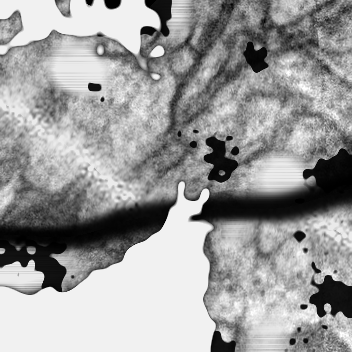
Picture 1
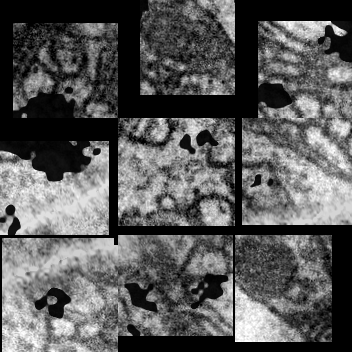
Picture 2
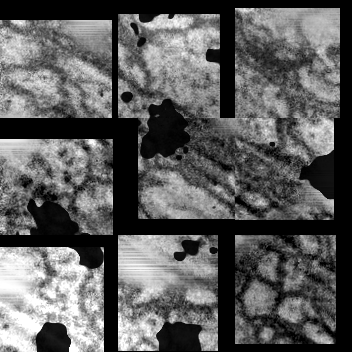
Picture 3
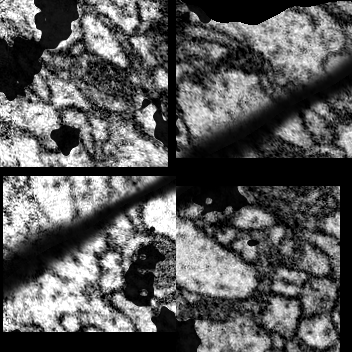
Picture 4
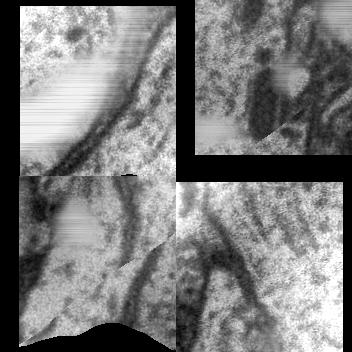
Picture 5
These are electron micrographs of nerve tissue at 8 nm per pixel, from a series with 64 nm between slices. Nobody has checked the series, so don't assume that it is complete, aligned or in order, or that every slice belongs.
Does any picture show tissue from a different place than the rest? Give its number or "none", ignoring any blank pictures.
5

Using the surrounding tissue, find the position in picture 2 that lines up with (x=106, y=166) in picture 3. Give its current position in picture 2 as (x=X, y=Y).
(x=211, y=242)

